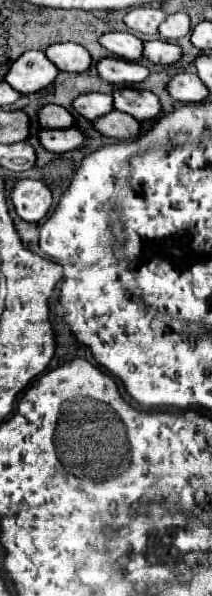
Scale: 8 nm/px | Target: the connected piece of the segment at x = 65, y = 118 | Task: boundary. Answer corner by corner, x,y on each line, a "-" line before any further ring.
44,105
42,109
38,109
36,117
38,117
38,123
46,129
66,129
74,125
70,111
58,105

